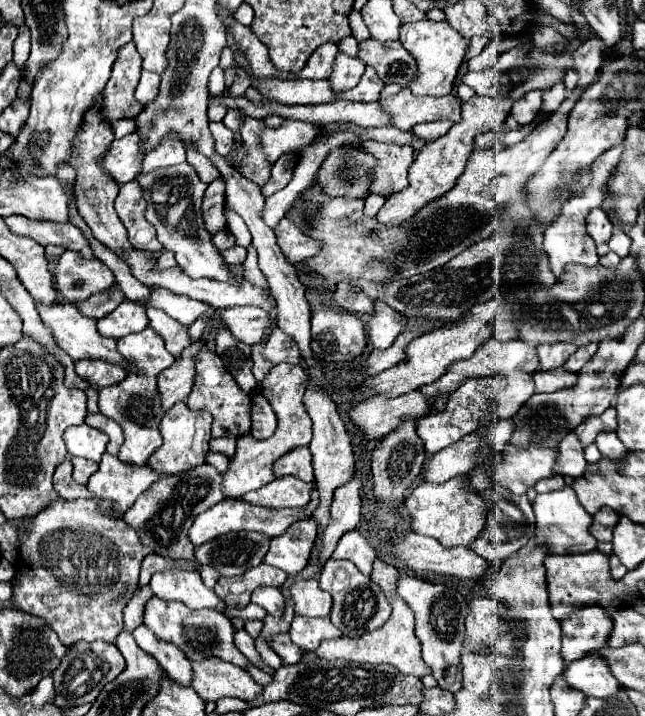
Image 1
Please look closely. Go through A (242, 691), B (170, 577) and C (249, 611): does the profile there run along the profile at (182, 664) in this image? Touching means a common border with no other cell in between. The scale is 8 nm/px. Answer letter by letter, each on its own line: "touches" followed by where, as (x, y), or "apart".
A: touches (192, 673)
B: apart
C: apart

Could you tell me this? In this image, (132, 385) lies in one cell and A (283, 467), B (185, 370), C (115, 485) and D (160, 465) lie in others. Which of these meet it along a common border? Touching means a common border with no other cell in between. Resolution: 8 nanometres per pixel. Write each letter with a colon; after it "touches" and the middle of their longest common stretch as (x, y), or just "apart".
A: apart
B: touches (157, 387)
C: touches (129, 464)
D: touches (161, 438)

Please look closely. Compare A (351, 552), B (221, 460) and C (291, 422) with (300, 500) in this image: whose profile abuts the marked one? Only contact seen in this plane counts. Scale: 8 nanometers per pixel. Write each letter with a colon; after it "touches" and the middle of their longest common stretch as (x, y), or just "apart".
A: apart
B: apart
C: touches (258, 488)

